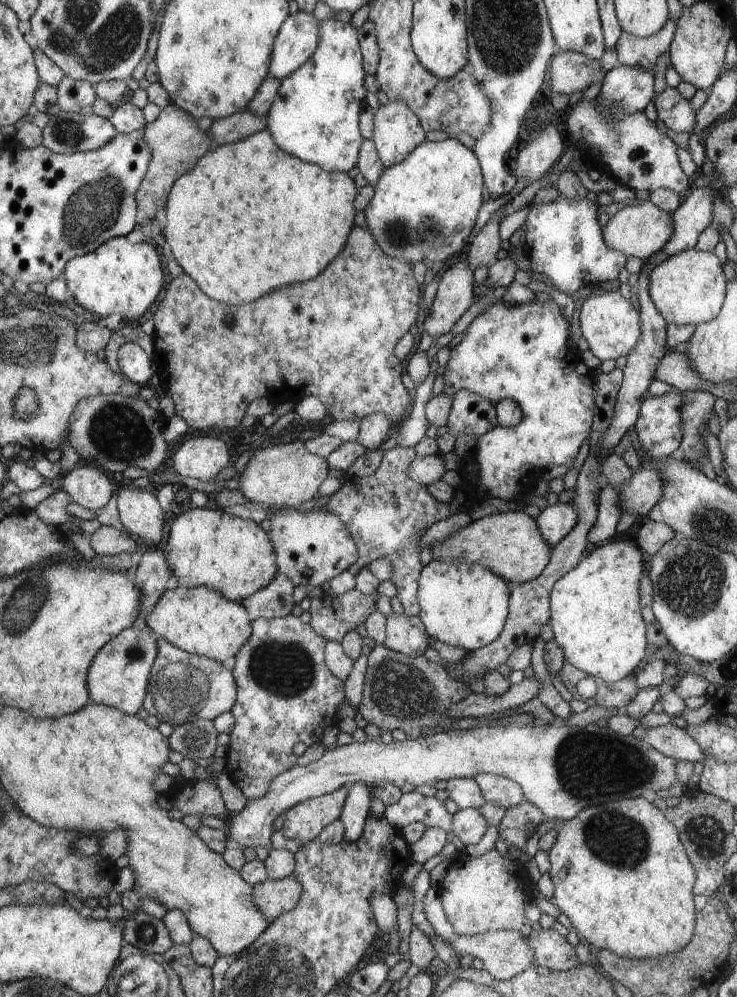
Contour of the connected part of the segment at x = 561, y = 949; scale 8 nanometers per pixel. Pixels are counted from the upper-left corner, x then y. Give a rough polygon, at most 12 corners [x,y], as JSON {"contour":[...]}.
{"contour":[[541,927],[526,938],[533,966],[567,971],[582,964],[556,930]]}

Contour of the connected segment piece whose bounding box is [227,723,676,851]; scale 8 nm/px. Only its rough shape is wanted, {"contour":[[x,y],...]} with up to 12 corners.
{"contour":[[514,723],[326,750],[230,818],[242,849],[358,782],[485,774],[546,821],[670,790],[674,758],[594,723]]}

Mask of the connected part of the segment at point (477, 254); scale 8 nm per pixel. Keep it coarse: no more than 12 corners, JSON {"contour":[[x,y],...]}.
{"contour":[[500,212],[470,243],[466,262],[475,271],[492,266],[502,241]]}

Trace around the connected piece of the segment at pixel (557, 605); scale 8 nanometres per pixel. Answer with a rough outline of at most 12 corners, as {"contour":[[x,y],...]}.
{"contour":[[602,543],[557,580],[550,626],[609,683],[646,656],[644,556]]}

